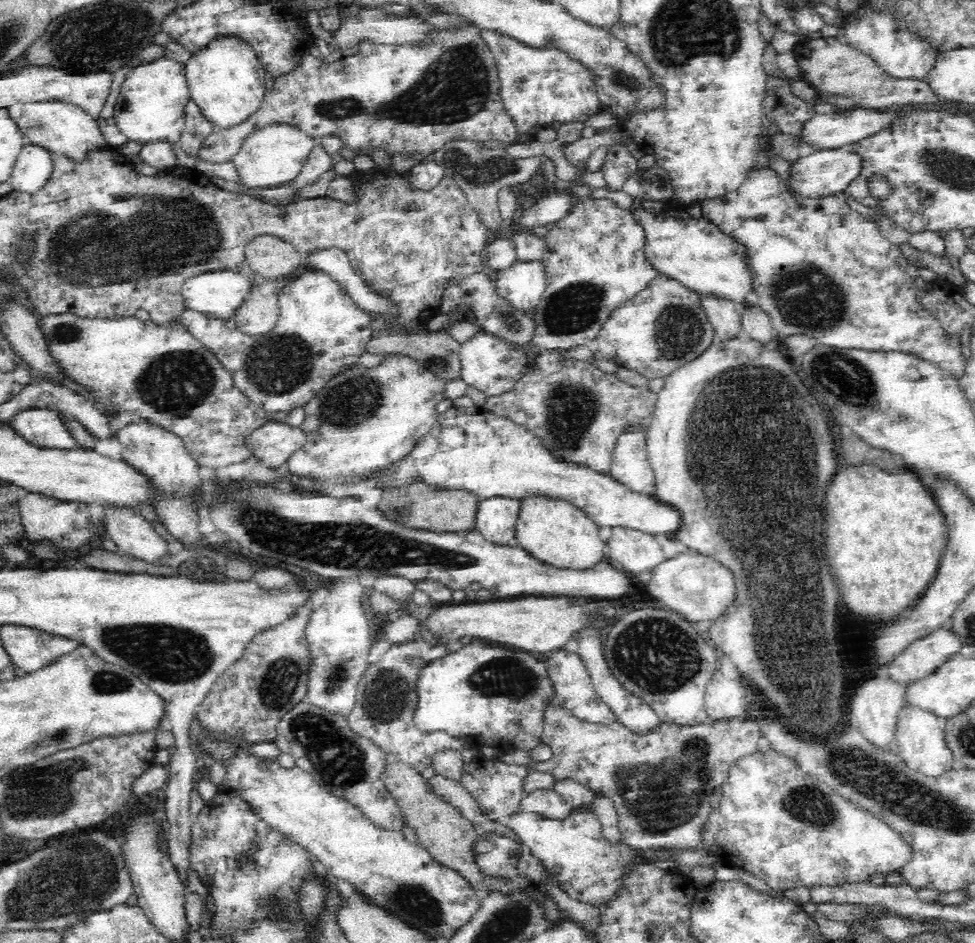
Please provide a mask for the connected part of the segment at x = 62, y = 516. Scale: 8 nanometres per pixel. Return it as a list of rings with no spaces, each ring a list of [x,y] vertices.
[[[28,493],[17,502],[17,507],[25,528],[25,536],[30,540],[49,538],[56,544],[59,542],[62,548],[81,550],[88,547],[94,536],[94,522],[88,512],[88,502],[58,500],[40,493]]]

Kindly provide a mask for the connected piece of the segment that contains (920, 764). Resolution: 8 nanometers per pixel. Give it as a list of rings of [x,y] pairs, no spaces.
[[[902,706],[896,718],[894,749],[901,759],[914,771],[928,776],[940,776],[953,767],[952,751],[945,742],[944,718],[914,706]]]

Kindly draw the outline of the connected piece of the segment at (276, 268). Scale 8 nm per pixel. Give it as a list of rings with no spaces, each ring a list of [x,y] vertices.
[[[260,233],[247,241],[245,261],[261,277],[288,276],[302,264],[303,255],[290,241]]]

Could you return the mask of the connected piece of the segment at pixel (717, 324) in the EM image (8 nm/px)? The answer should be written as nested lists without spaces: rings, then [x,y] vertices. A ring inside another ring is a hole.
[[[703,295],[701,305],[714,327],[716,338],[729,341],[741,334],[743,315],[738,305],[728,299],[712,295]]]

